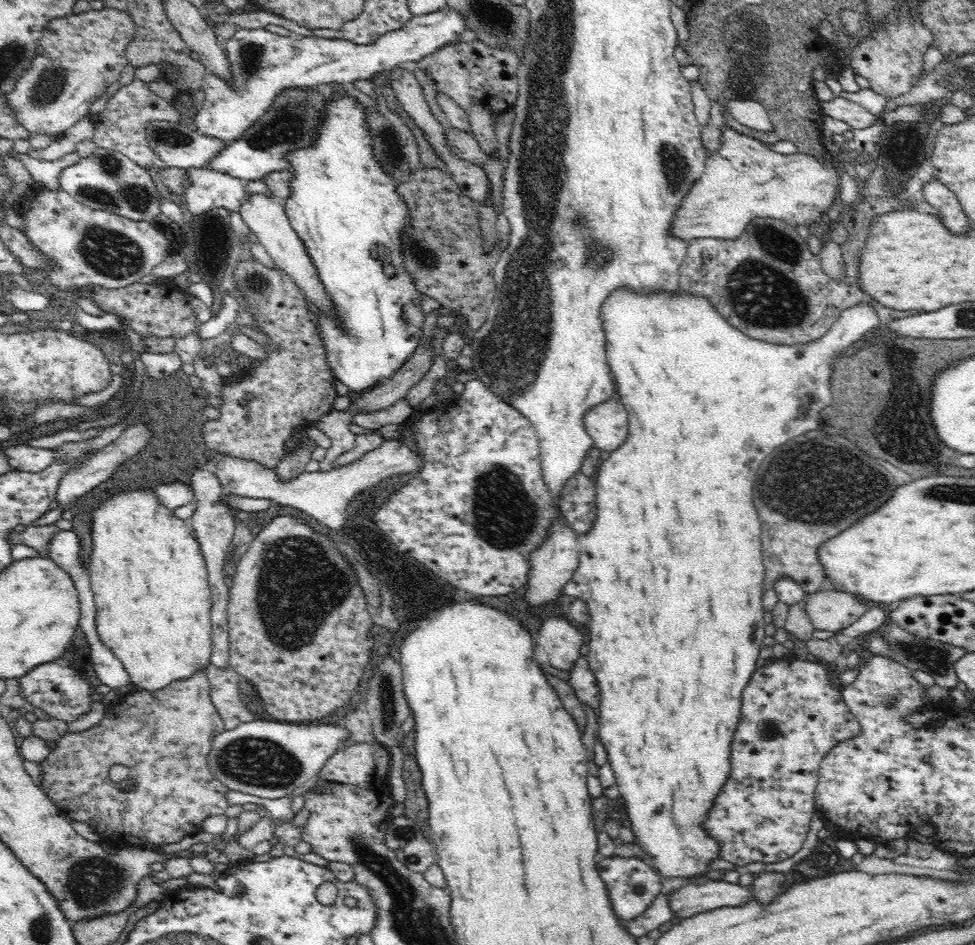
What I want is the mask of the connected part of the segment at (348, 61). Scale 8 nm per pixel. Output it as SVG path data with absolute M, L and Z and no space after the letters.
M449 6L446 8L442 8L442 10L438 10L438 12L430 12L430 14L422 14L422 16L414 16L410 17L399 29L388 31L387 33L381 34L377 36L377 39L374 39L371 43L358 44L346 39L328 39L318 36L296 36L290 35L284 36L287 34L285 32L280 32L280 36L278 34L274 34L266 29L254 29L254 30L246 30L246 28L240 28L240 30L236 30L234 32L234 36L229 38L225 41L224 49L227 56L227 59L230 63L231 74L232 74L232 83L228 85L226 81L218 78L217 76L208 77L203 83L203 92L204 92L204 102L202 104L202 108L197 110L194 122L198 127L198 130L202 134L206 134L208 137L216 137L216 139L220 139L224 145L234 142L234 140L238 140L242 137L242 134L246 132L250 125L253 125L272 105L275 101L275 98L286 89L318 89L318 88L325 88L325 83L340 83L342 85L353 83L354 81L359 80L372 80L378 72L387 73L388 71L392 70L394 67L397 67L400 62L406 61L419 61L422 57L433 53L436 49L447 45L449 42L455 41L460 36L460 33L466 29L466 21L462 18L462 16Z

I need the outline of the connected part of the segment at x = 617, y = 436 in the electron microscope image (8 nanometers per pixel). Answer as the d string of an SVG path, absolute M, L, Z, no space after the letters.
M616 399L593 406L584 416L584 427L593 446L600 451L616 450L628 435L628 412Z

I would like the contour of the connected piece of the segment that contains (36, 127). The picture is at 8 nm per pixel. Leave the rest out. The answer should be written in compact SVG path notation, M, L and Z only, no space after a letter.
M104 6L102 10L88 10L84 14L74 12L50 19L43 32L30 68L16 80L14 90L8 92L6 98L12 104L10 107L16 120L29 134L46 134L52 140L60 138L68 128L82 118L92 118L88 111L90 104L99 96L109 93L116 85L124 66L129 64L126 44L130 45L134 37L134 22L126 12Z

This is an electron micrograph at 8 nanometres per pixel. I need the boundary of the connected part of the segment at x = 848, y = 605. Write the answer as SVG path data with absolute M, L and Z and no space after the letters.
M823 588L818 592L807 594L804 605L806 614L810 617L814 628L830 630L834 634L856 621L868 608L868 603L862 598L848 592L834 590L834 588Z

